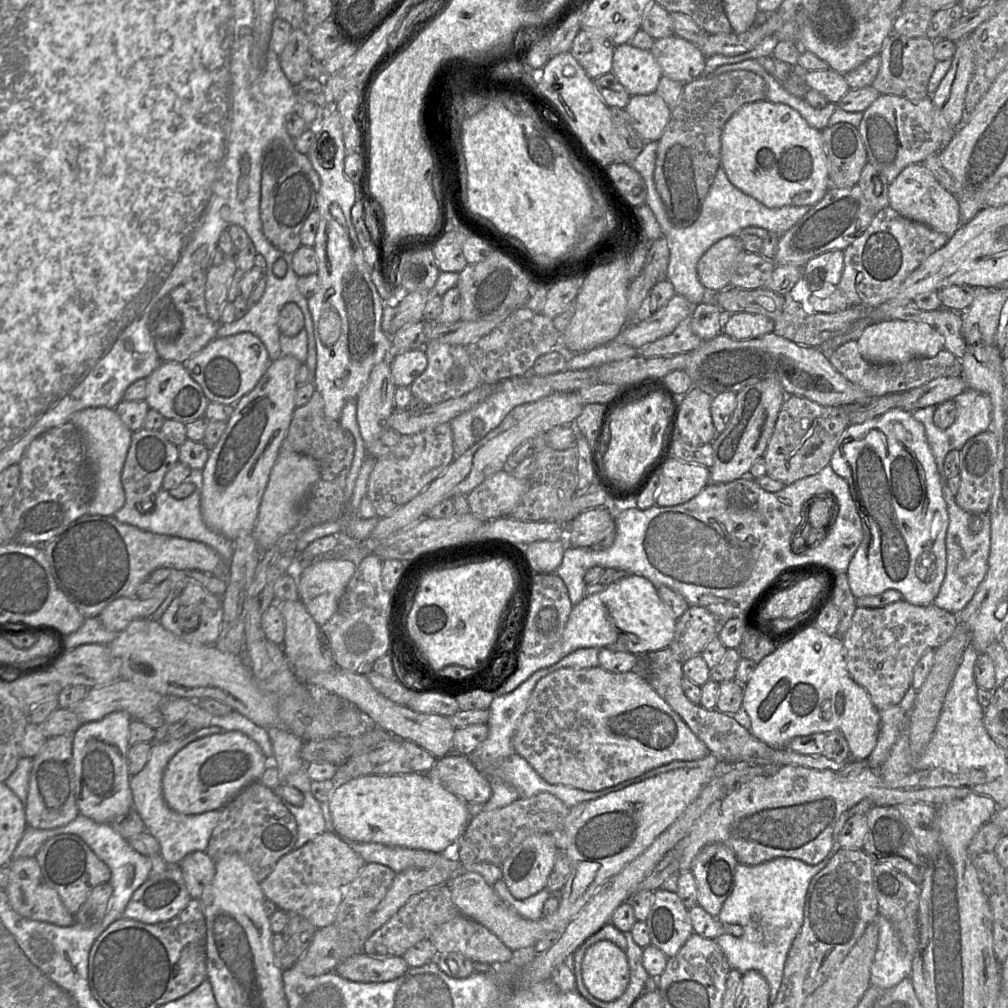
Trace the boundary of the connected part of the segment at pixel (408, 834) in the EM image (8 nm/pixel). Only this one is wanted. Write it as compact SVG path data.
M408 773L394 775L371 774L350 779L334 790L333 795L325 806L332 822L332 831L348 842L380 843L387 846L406 847L434 853L442 853L445 850L452 851L471 820L470 805L459 796L452 793L442 784L433 781L427 773Z

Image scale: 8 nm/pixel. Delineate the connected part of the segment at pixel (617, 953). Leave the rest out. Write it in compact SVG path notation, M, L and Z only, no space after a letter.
M601 940L586 951L582 961L582 979L597 999L610 1002L626 990L630 978L625 952L609 940Z

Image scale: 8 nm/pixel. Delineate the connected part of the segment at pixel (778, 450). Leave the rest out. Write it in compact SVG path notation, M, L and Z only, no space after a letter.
M787 396L763 455L767 475L785 485L815 475L830 464L840 439L850 425L849 415L856 408L823 406L800 396Z

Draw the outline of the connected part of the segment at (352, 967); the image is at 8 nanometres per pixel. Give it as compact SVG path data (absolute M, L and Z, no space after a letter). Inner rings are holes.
M361 953L352 955L341 962L334 972L354 982L379 983L397 979L409 968L401 956L379 958Z

